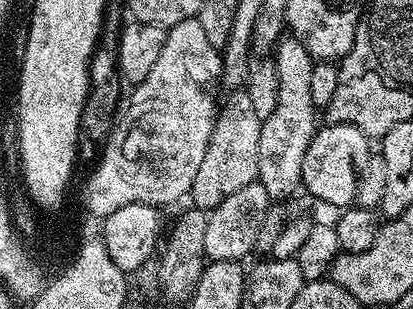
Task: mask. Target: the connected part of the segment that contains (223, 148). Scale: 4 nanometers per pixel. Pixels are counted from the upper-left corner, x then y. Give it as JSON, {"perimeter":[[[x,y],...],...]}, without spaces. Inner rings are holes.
{"perimeter":[[[234,91],[229,94],[230,102],[219,108],[214,118],[212,135],[208,139],[208,151],[204,151],[204,160],[200,163],[200,171],[196,171],[196,179],[192,179],[188,197],[193,208],[211,210],[228,195],[240,191],[240,187],[248,187],[258,179],[260,167],[260,127],[262,120],[252,111],[252,103],[245,91]]]}

